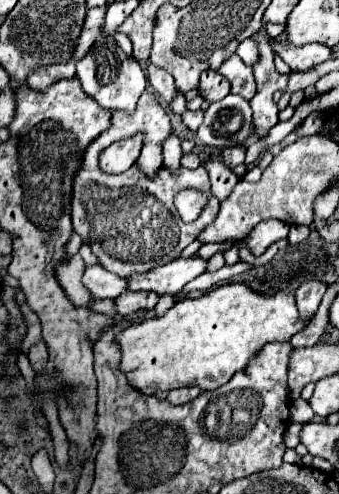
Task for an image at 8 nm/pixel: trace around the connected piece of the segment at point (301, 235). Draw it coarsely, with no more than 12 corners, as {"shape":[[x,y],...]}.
{"shape":[[291,225],[287,240],[297,245],[308,237],[310,227]]}

